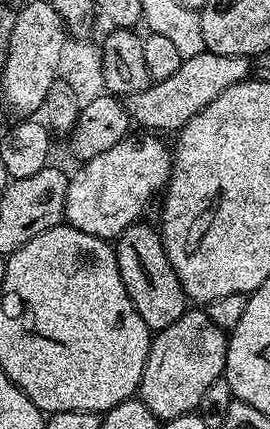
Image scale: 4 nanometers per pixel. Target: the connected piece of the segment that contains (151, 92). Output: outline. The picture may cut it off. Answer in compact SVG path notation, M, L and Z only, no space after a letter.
M207 51L186 57L178 71L170 75L170 79L152 81L142 91L123 94L122 100L129 122L133 126L141 125L144 128L141 130L144 131L155 131L160 135L175 134L183 125L190 123L190 119L194 119L202 107L214 103L222 91L234 87L239 81L249 80L248 65L250 61L247 57L214 55Z

